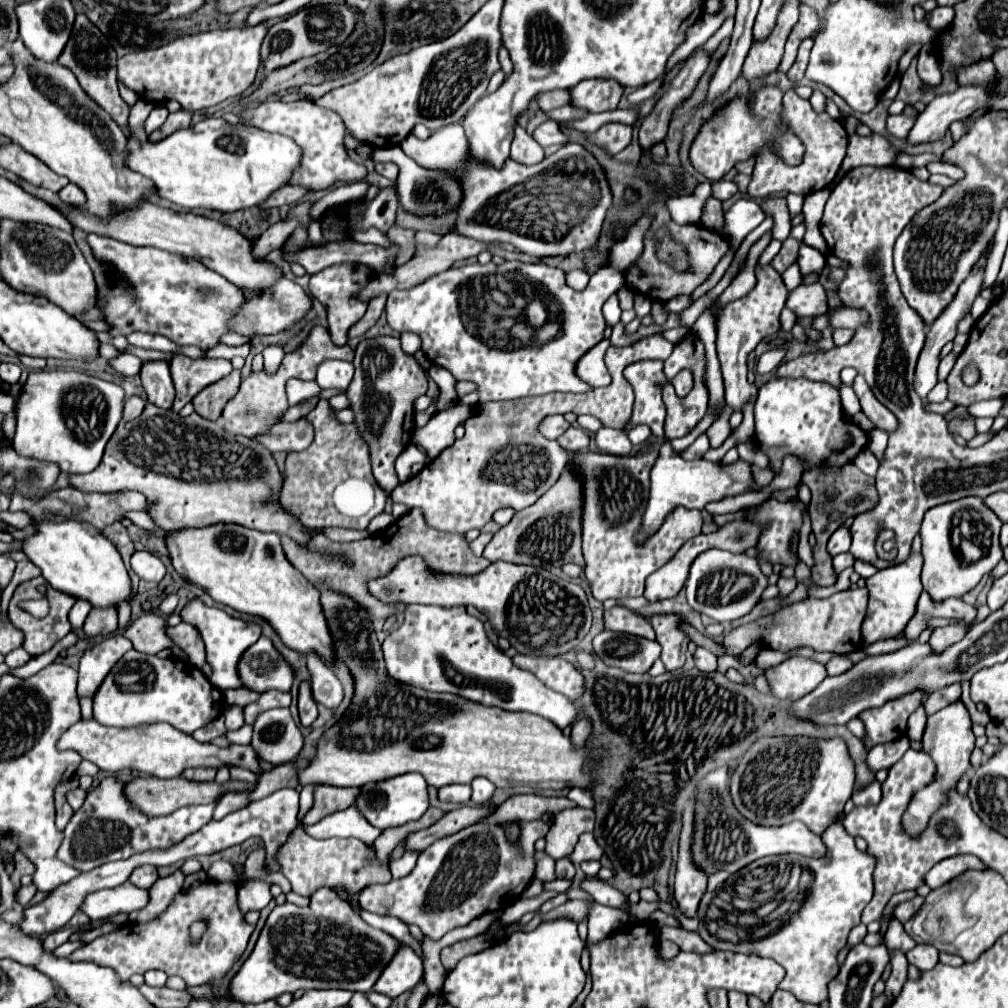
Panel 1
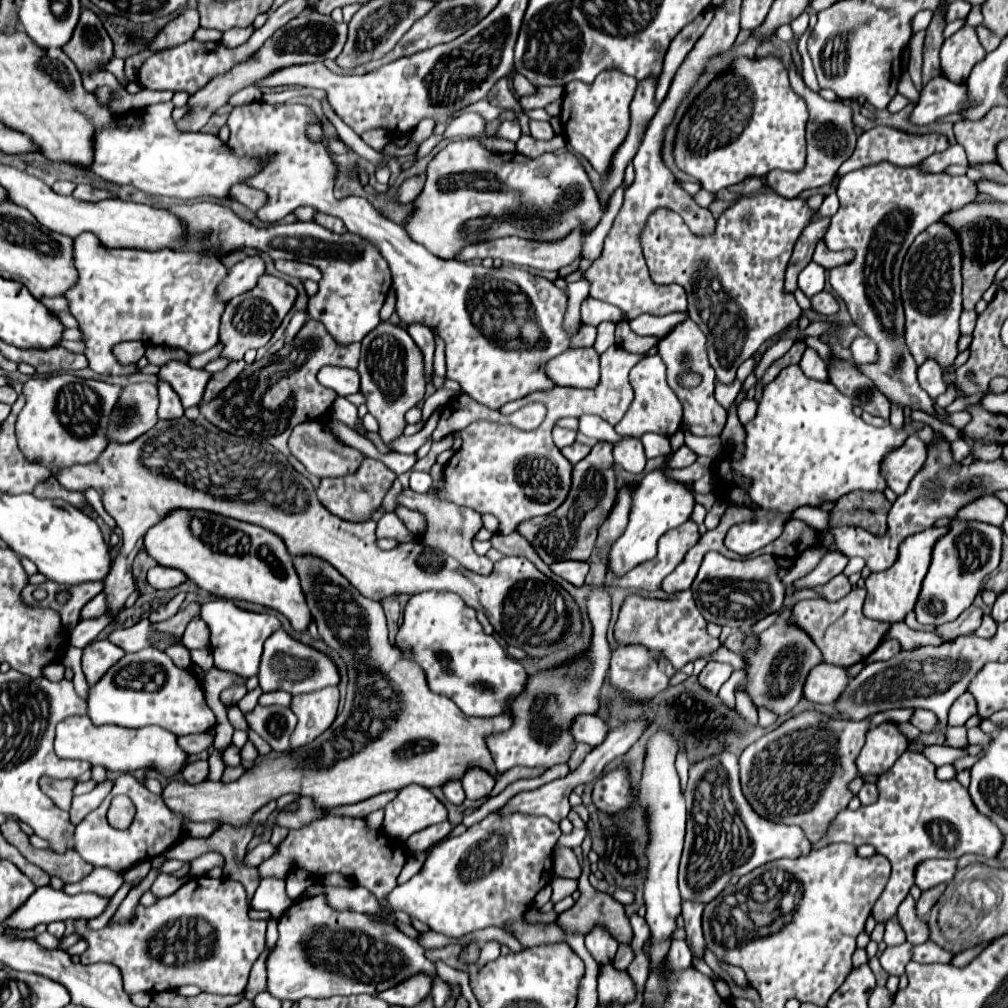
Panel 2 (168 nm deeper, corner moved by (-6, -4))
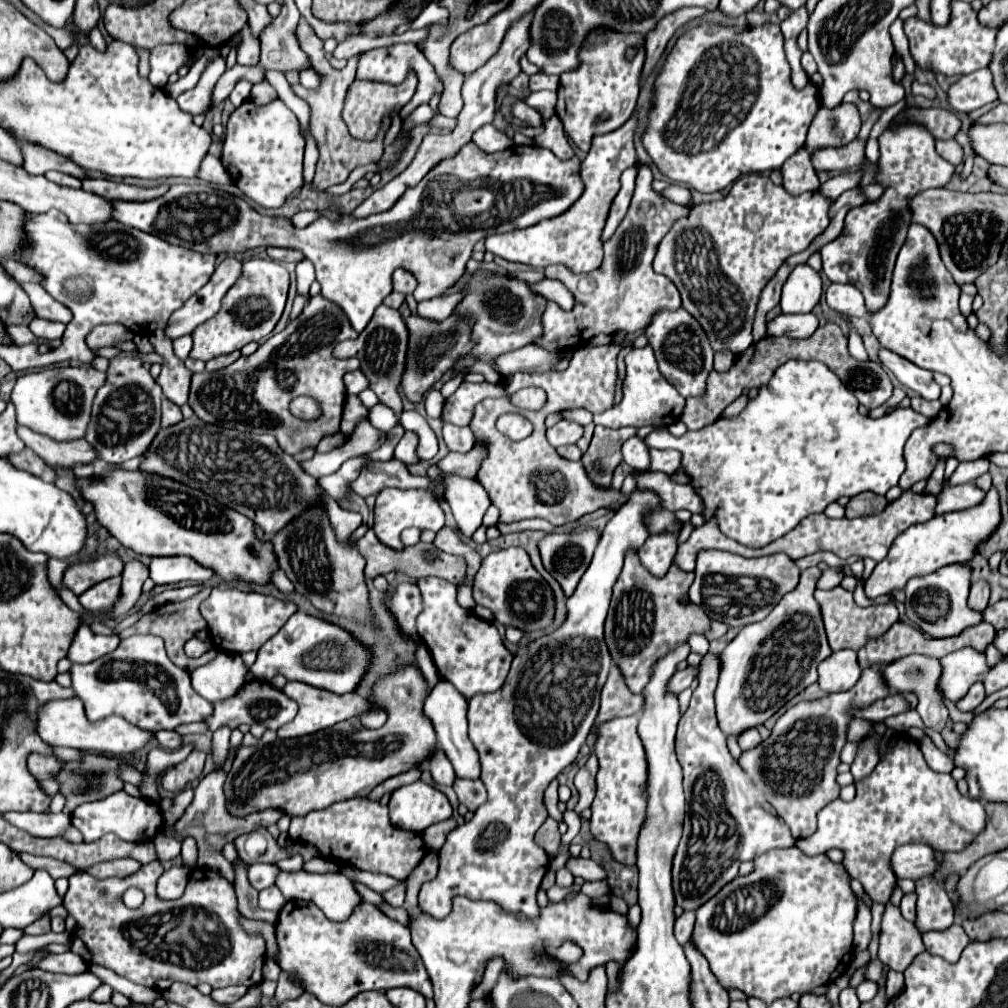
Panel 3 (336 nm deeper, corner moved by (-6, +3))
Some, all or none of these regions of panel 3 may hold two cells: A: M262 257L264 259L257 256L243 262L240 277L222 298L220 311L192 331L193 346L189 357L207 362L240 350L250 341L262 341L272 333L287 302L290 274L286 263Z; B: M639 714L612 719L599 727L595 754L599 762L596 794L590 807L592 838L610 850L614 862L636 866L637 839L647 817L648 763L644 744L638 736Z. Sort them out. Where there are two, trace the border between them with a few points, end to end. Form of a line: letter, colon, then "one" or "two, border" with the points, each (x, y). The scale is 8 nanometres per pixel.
A: one
B: one

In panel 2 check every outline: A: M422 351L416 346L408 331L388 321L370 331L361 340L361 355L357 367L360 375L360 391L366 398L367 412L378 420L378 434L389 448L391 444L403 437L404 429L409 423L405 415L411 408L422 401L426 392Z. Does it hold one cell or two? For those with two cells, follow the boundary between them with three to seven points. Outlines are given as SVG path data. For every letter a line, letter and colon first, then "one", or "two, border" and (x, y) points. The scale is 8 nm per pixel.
A: one

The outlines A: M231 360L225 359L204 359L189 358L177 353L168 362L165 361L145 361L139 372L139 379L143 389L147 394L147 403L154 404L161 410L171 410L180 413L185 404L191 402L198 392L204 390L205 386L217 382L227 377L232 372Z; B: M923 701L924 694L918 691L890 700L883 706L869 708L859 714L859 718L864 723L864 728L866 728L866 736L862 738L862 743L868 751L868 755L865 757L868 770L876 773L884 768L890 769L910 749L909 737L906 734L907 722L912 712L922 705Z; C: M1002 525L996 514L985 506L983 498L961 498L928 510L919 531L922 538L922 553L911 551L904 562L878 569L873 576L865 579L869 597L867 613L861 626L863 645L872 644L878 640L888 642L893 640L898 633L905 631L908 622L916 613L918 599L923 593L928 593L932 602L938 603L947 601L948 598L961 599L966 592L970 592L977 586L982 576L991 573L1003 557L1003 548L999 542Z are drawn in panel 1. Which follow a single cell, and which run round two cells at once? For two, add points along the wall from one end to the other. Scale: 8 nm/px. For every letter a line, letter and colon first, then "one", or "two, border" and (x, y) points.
A: two, border (169, 362), (168, 368), (174, 388), (171, 409)
B: two, border (906, 736), (903, 735), (894, 740), (879, 743), (868, 751)
C: two, border (921, 554), (920, 580), (923, 592)

